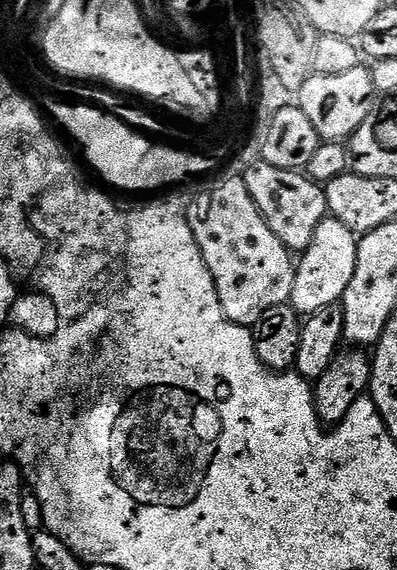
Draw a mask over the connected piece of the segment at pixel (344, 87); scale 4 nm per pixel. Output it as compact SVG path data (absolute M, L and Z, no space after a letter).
M361 66L346 74L313 74L298 90L298 106L314 122L321 141L347 141L373 115L372 103L378 99L378 93L371 67Z

